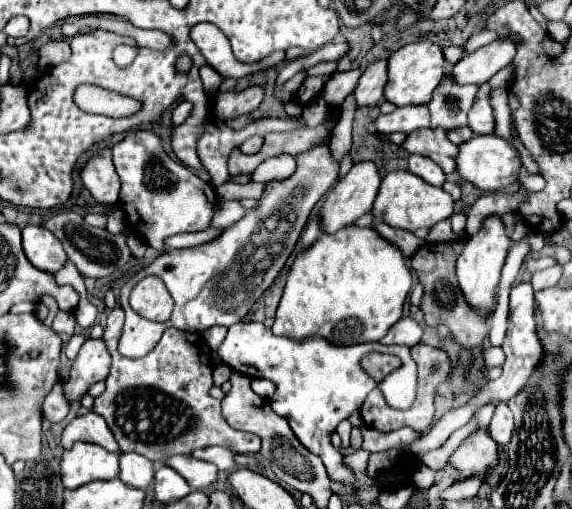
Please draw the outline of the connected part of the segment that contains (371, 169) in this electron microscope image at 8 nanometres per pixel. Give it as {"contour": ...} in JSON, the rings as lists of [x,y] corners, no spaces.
{"contour":[[[361,160],[357,164],[353,164],[353,168],[335,184],[335,188],[327,194],[327,200],[321,206],[321,222],[323,222],[323,230],[333,234],[343,226],[353,224],[357,218],[361,218],[363,214],[367,214],[375,202],[377,190],[381,184],[381,176],[377,170],[377,164],[371,160]]]}

